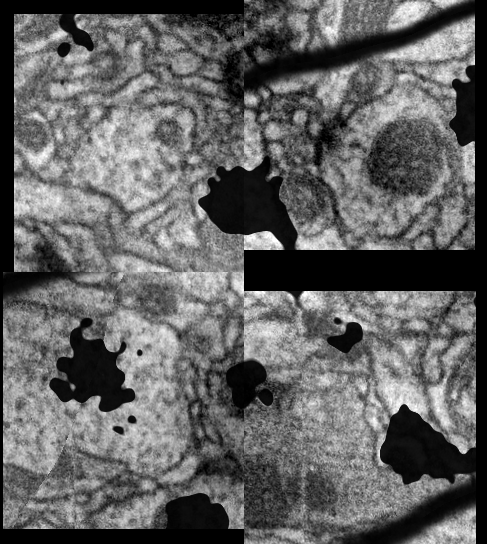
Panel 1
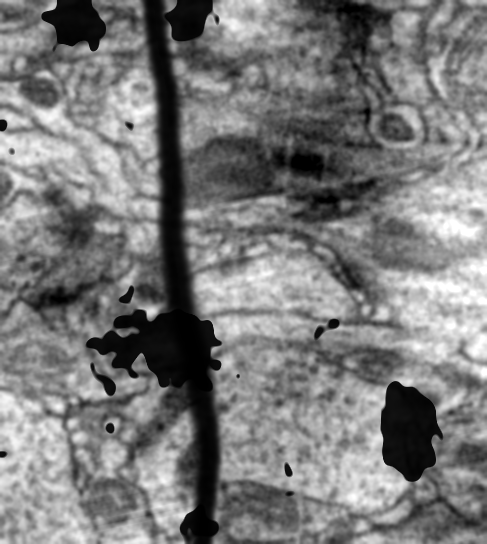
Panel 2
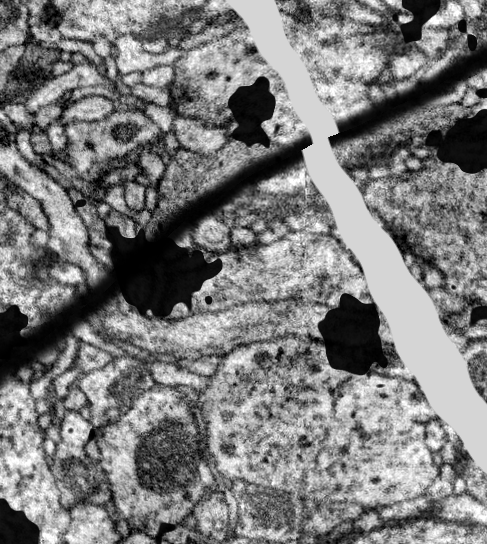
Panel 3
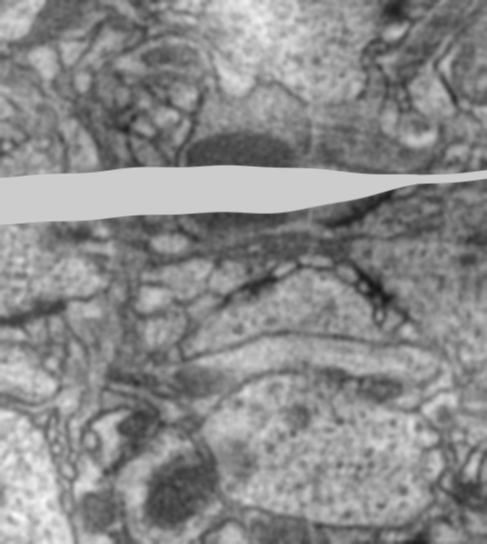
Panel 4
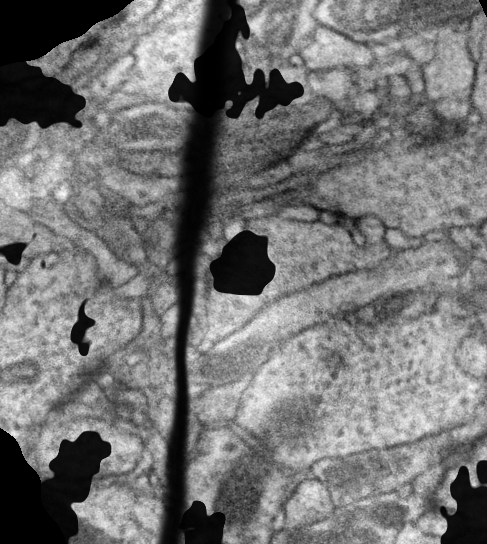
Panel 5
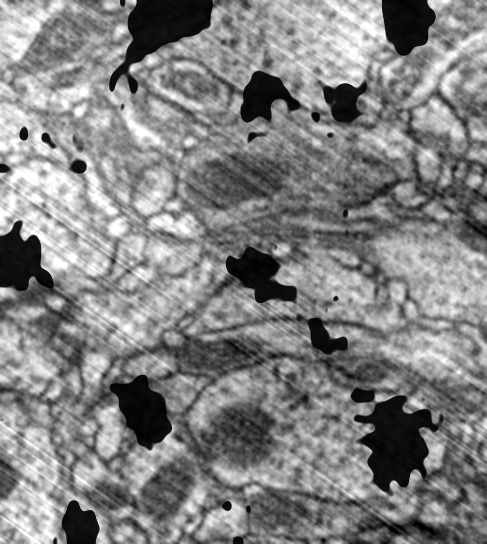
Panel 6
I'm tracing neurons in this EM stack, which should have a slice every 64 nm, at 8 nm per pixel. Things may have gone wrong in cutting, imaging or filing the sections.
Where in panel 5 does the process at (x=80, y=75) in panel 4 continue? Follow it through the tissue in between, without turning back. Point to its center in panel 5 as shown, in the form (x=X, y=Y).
(x=64, y=192)

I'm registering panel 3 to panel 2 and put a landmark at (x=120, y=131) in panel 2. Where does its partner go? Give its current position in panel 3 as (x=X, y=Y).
(x=70, y=175)

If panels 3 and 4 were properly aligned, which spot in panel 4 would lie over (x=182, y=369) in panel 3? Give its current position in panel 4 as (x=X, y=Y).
(x=194, y=402)

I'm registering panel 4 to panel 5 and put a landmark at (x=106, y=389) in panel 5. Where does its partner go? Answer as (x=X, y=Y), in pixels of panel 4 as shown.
(x=52, y=326)

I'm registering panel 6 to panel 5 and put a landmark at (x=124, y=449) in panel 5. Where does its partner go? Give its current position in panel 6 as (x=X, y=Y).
(x=41, y=373)

